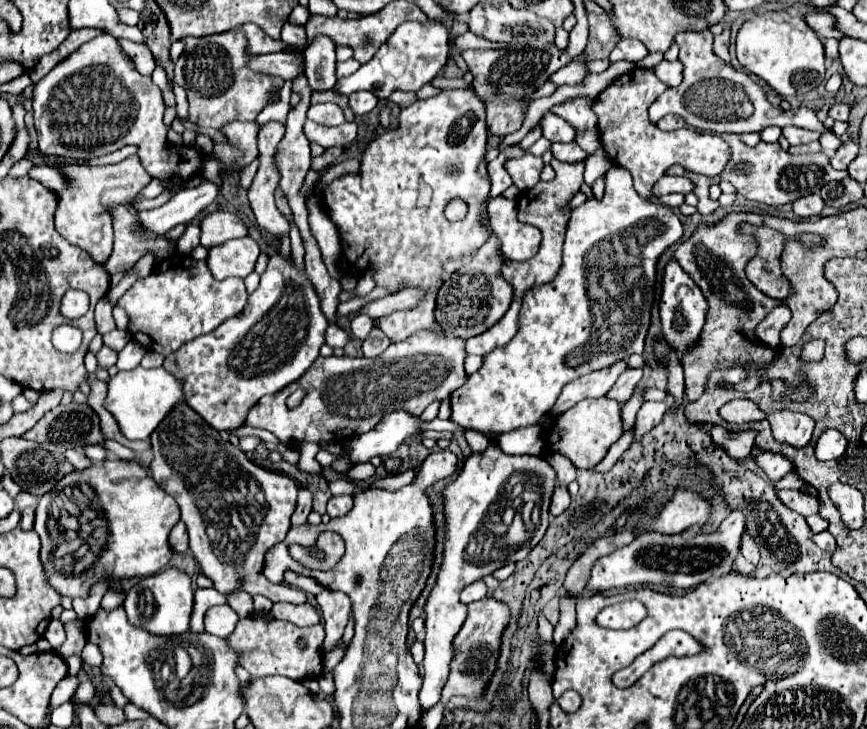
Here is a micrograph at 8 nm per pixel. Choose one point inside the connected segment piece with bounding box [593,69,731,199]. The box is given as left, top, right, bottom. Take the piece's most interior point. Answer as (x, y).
(631, 140)

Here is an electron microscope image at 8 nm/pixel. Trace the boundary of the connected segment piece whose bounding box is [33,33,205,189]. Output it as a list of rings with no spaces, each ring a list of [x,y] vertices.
[[[107,33],[81,45],[75,53],[53,67],[33,91],[33,111],[35,129],[39,133],[39,151],[49,157],[59,157],[65,161],[85,161],[101,155],[109,155],[125,145],[135,145],[139,149],[141,165],[163,183],[163,189],[183,187],[191,177],[199,175],[203,169],[203,153],[197,147],[177,147],[167,141],[167,125],[163,123],[163,95],[161,89],[137,73],[133,61],[121,49],[119,41]]]

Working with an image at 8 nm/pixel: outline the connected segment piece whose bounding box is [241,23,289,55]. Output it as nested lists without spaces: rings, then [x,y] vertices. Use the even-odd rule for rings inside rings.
[[[247,23],[241,29],[247,35],[249,51],[255,53],[255,55],[261,55],[261,53],[277,53],[277,51],[283,51],[283,49],[289,49],[289,43],[281,43],[281,39],[271,39],[261,27],[257,27],[253,23]]]

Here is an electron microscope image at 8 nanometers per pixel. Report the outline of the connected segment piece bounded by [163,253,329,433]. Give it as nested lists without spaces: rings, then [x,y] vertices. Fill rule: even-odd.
[[[273,253],[245,309],[213,333],[181,345],[163,367],[183,381],[185,403],[213,429],[235,431],[245,425],[247,413],[263,395],[295,383],[313,365],[325,343],[327,325],[307,273],[295,265],[291,253]]]

